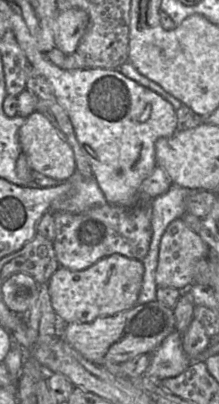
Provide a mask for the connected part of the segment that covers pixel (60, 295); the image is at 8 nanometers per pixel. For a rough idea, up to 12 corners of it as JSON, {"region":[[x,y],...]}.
{"region":[[103,257],[47,282],[61,324],[137,304],[141,260]]}

